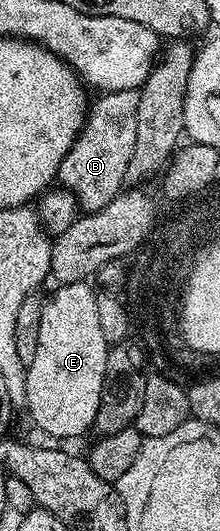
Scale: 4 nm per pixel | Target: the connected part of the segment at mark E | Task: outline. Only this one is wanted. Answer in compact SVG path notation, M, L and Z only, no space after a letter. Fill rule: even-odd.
M77 281L76 283L68 283L67 285L59 284L58 290L49 298L45 298L42 306L42 314L40 315L40 327L36 335L36 355L32 355L32 363L26 366L26 404L25 412L30 412L30 417L35 426L44 431L48 431L48 435L56 435L57 437L76 437L81 438L82 433L90 433L94 420L96 419L96 411L100 407L100 395L104 387L104 371L106 370L106 351L107 344L104 334L100 331L100 322L96 316L96 293L86 281Z

